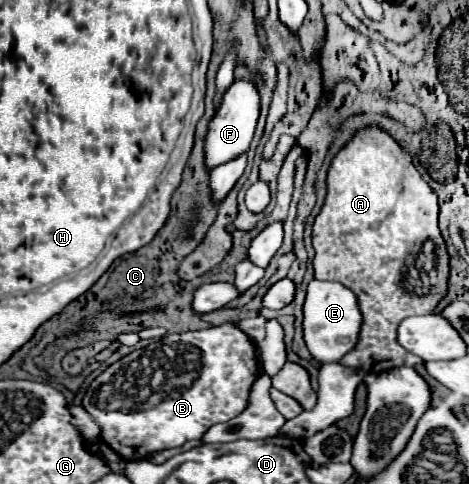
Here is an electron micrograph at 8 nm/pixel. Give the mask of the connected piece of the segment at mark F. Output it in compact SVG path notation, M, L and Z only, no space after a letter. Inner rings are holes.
M239 77L233 81L229 91L225 93L223 107L219 107L217 115L209 123L209 131L205 137L205 165L209 169L227 163L229 159L245 153L251 145L257 121L261 113L261 99L259 99L259 89L253 79L249 77Z

